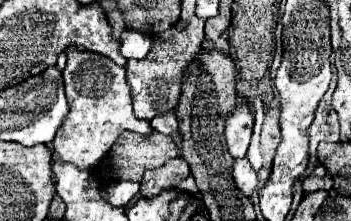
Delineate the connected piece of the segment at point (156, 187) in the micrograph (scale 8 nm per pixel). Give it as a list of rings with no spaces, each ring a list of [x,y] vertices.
[[[172,158],[162,168],[148,170],[142,178],[140,190],[146,198],[152,198],[166,188],[178,188],[178,184],[184,178],[188,178],[188,174],[190,174],[190,168],[188,168],[186,160],[184,158]]]

